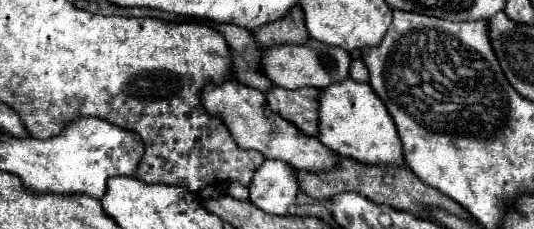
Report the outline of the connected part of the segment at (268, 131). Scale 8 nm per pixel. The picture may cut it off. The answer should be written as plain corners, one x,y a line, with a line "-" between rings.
232,79
222,85
208,85
202,93
202,103
206,105
206,111
210,115
216,113
224,119
234,141
242,149
252,149
262,153
266,159
280,159
294,165
296,169
316,173
336,169
336,165
340,163
338,155
326,145
322,145
316,137
304,135
296,125
292,125
292,121
286,121
284,117
278,117
274,111
270,111
264,93
258,89
250,89
248,85
242,85

